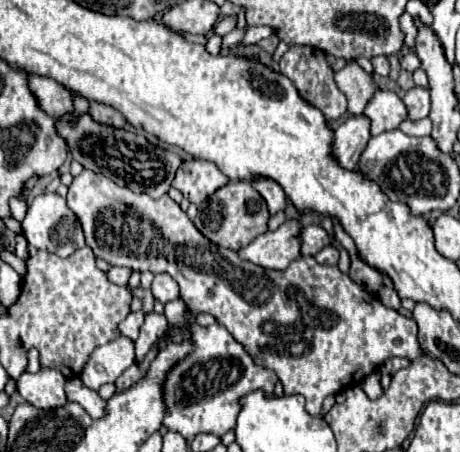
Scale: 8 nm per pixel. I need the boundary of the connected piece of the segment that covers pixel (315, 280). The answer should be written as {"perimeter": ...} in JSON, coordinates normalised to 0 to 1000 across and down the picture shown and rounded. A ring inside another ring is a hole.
{"perimeter":[[[183,374],[170,392],[161,392],[152,418],[148,418],[148,458],[165,471],[165,480],[178,493],[183,520],[187,520],[187,542],[200,546],[204,564],[226,573],[239,586],[265,586],[265,591],[287,591],[296,586],[317,586],[322,600],[343,604],[343,595],[357,595],[370,604],[383,626],[391,631],[391,662],[409,675],[417,692],[457,692],[470,701],[478,719],[496,728],[496,737],[543,781],[543,790],[596,821],[604,830],[604,843],[613,847],[617,874],[661,874],[670,887],[670,914],[691,918],[700,887],[713,874],[735,874],[739,861],[752,861],[761,852],[787,847],[804,825],[813,825],[835,799],[848,790],[878,790],[900,799],[922,781],[922,772],[909,759],[909,723],[900,706],[887,706],[870,697],[857,684],[843,684],[826,670],[826,662],[813,648],[791,644],[778,626],[770,626],[752,604],[743,604],[735,591],[717,586],[696,586],[687,582],[683,569],[665,564],[630,582],[622,600],[591,600],[561,591],[543,577],[522,573],[513,555],[500,555],[491,546],[474,546],[457,538],[430,507],[426,498],[409,485],[409,476],[391,462],[387,449],[378,449],[365,431],[352,440],[330,440],[326,431],[300,431],[278,423],[274,414],[257,414],[252,405],[239,400],[239,392],[222,383],[204,383]],[[287,458],[309,476],[309,485],[322,485],[348,515],[352,524],[374,538],[374,542],[400,542],[409,564],[391,569],[387,577],[365,577],[361,569],[287,569],[252,546],[230,546],[217,542],[209,529],[209,498],[213,498],[213,471],[226,462],[270,462]]]}

